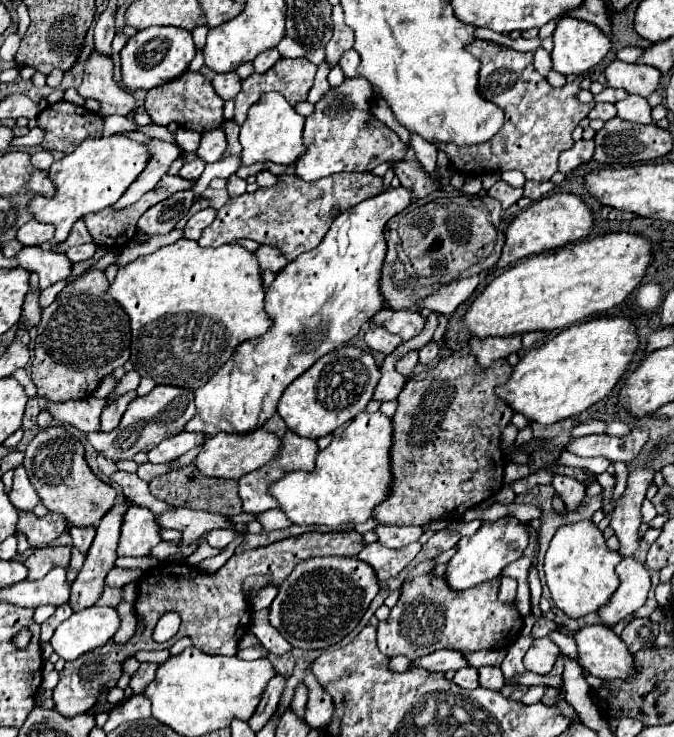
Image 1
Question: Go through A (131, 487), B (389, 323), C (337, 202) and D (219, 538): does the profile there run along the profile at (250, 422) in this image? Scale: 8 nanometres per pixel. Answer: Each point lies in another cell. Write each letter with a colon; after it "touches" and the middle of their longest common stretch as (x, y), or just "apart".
A: apart
B: touches (374, 313)
C: touches (332, 222)
D: apart

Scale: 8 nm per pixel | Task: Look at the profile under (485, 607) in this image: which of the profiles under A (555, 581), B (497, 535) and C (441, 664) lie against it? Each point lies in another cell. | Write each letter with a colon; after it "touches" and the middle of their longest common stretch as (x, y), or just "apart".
A: apart
B: touches (466, 589)
C: touches (439, 650)

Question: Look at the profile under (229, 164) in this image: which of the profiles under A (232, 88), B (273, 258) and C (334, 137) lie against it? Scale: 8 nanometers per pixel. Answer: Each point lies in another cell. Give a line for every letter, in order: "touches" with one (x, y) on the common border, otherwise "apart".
A: apart
B: apart
C: apart

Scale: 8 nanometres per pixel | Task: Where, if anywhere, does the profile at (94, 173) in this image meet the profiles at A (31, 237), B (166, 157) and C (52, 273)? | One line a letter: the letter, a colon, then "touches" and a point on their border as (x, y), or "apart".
A: touches (49, 223)
B: touches (138, 175)
C: touches (43, 249)

